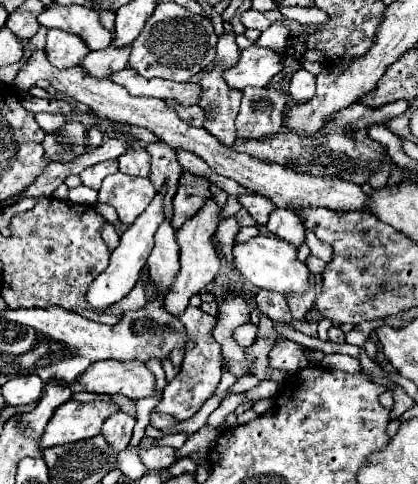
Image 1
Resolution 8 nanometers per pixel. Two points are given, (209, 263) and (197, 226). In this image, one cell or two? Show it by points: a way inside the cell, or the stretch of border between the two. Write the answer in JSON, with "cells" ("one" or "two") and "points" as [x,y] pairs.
{"cells":"one","points":[[198,244]]}

